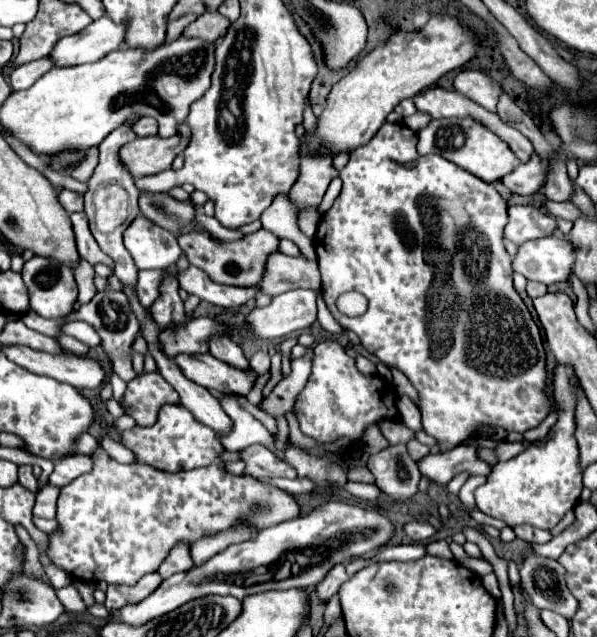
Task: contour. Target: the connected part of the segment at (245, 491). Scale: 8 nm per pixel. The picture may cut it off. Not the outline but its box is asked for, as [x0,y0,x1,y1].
[45,450,301,586]

